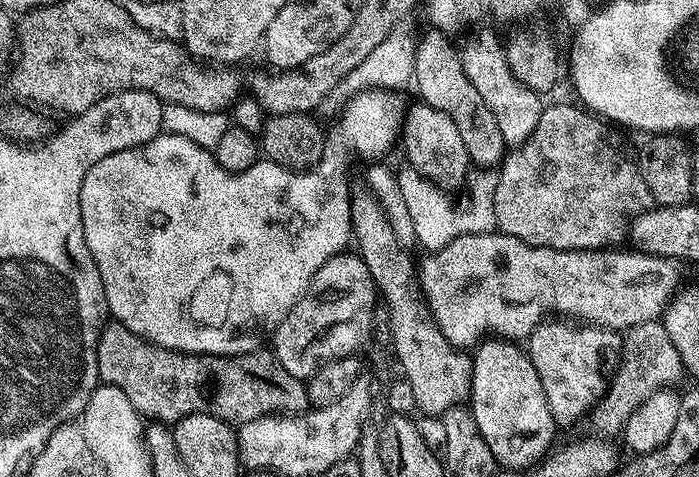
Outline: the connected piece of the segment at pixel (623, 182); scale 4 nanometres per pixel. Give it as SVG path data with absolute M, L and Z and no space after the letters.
M549 103L534 134L500 161L496 188L494 184L490 192L499 231L539 248L608 250L623 245L628 227L653 208L640 165L624 141L625 133L579 111L570 104Z

